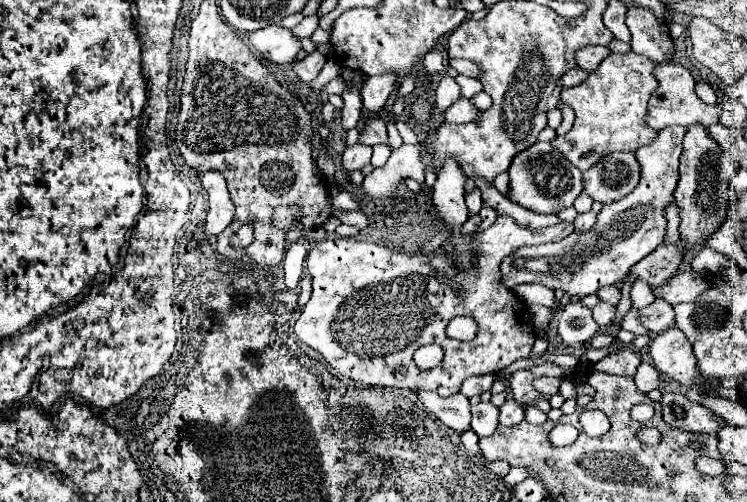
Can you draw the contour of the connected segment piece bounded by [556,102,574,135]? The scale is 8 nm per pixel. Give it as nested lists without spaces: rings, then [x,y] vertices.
[[[560,102],[558,108],[562,111],[562,125],[556,129],[556,133],[564,135],[564,133],[568,133],[568,131],[572,129],[572,123],[574,123],[574,111],[562,102]]]

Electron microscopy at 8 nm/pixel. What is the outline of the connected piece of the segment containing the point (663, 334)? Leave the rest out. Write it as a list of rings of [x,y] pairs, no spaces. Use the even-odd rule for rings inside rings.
[[[668,327],[668,331],[660,331],[652,337],[650,357],[660,373],[666,373],[682,385],[694,387],[700,383],[692,343],[688,343],[686,335],[678,327]]]

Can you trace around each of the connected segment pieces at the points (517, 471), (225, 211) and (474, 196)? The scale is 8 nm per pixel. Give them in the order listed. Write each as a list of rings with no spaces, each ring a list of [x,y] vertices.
[[[511,467],[509,473],[504,477],[506,483],[515,486],[529,476],[528,470],[522,467]]]
[[[206,171],[202,173],[202,185],[208,193],[208,215],[206,215],[206,233],[210,235],[218,235],[220,231],[224,231],[232,217],[234,217],[234,203],[230,201],[228,189],[226,189],[226,181],[220,173],[216,171]]]
[[[472,191],[470,195],[466,195],[466,207],[468,207],[468,213],[470,215],[478,215],[480,207],[482,207],[482,197],[480,197],[480,191]]]

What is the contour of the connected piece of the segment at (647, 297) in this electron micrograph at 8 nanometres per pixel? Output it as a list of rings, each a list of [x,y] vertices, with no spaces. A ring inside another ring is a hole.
[[[644,283],[634,284],[633,289],[630,293],[630,297],[632,301],[632,306],[638,307],[638,309],[642,309],[642,307],[646,307],[646,305],[650,305],[650,303],[654,301],[654,295],[652,294],[650,286]],[[641,287],[645,287],[645,290],[650,291],[644,291],[644,293],[639,293],[639,290],[643,290],[638,289]]]

